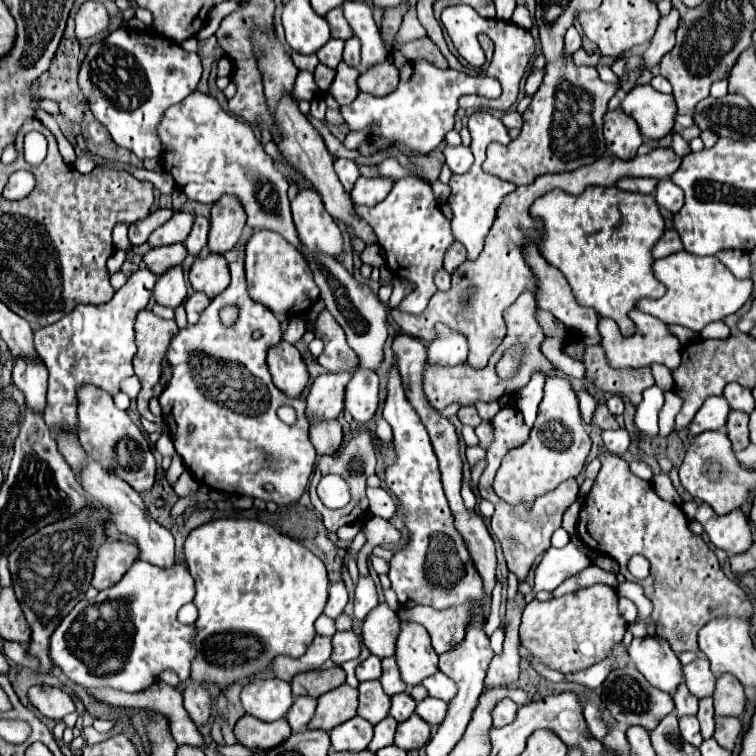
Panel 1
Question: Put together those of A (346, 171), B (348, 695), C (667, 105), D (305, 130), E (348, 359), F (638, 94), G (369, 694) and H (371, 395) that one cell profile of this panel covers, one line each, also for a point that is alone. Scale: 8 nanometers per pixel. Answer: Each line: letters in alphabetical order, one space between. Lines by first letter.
A
B
C F
D
E
G
H

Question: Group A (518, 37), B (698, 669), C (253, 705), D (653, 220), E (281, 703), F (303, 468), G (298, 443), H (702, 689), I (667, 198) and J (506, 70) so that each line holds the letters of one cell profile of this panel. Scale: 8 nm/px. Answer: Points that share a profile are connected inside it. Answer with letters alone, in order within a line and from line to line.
A J
B H
C E
D
F G
I

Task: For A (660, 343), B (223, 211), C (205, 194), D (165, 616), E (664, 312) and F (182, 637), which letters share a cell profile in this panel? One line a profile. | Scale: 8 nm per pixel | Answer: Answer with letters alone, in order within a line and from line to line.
A
B
C
D F
E

